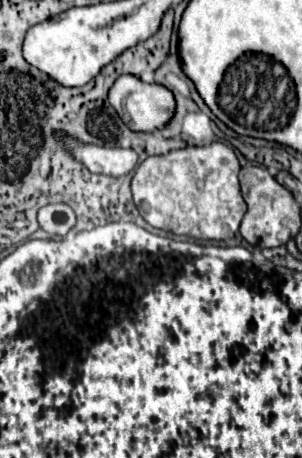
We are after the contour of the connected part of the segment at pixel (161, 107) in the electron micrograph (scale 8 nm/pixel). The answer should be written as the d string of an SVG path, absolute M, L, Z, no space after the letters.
M124 74L116 78L116 82L112 84L108 92L108 100L114 106L114 110L120 114L124 124L128 124L128 128L132 128L134 132L152 132L152 130L164 128L168 120L172 118L174 106L176 106L174 96L166 86L156 84L156 82L146 84L132 74Z

